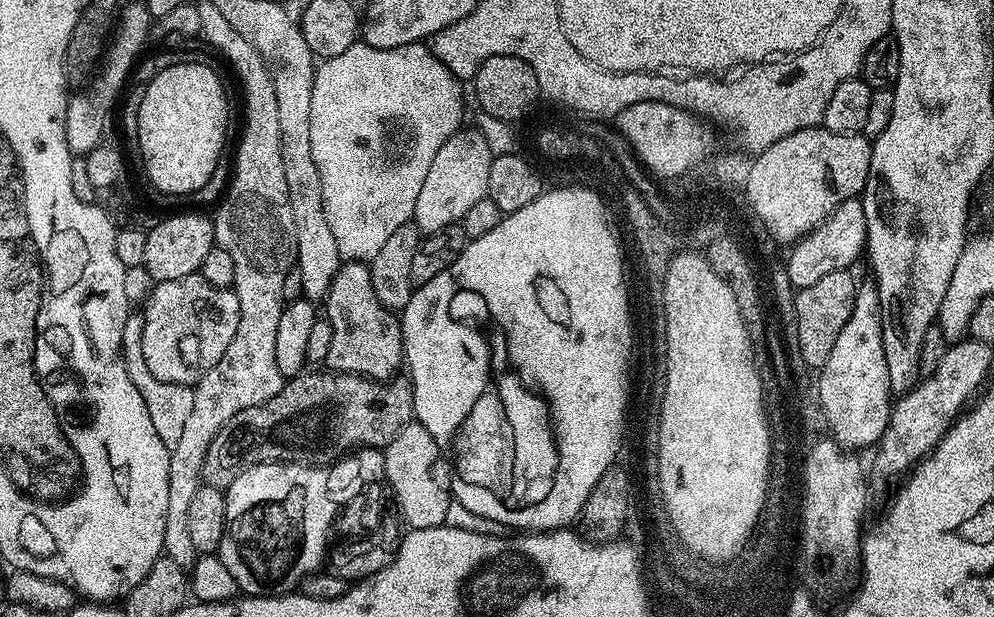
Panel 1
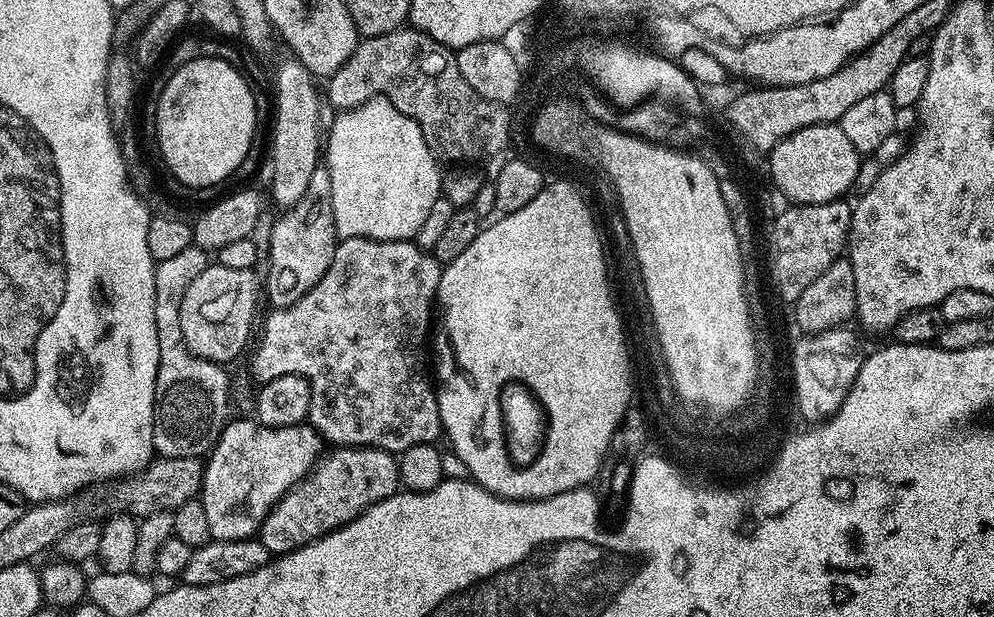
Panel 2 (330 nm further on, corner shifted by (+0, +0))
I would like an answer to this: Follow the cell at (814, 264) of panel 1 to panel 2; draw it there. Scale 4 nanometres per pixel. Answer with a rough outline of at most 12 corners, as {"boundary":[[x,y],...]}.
{"boundary":[[847,199],[792,204],[773,222],[773,267],[794,302],[835,260]]}

